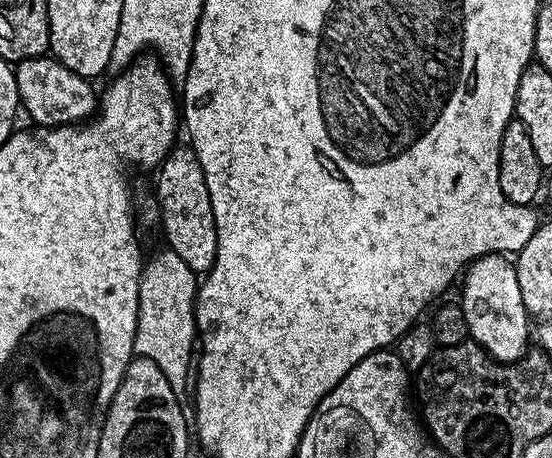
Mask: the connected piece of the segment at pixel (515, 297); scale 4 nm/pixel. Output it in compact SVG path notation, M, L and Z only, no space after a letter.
M484 254L483 257L476 258L476 260L469 263L463 274L463 282L464 278L465 287L461 290L459 304L467 316L470 339L476 342L478 346L483 347L497 362L517 362L526 354L527 347L530 345L528 342L531 342L531 326L529 330L531 316L525 310L523 292L519 292L516 265L506 255Z

